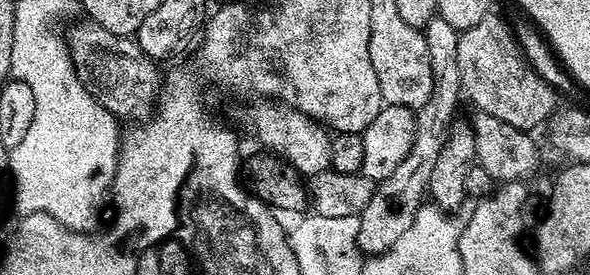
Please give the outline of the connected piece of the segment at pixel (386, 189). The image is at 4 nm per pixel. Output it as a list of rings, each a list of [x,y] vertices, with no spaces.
[[[435,17],[428,21],[426,27],[421,28],[421,33],[424,45],[428,45],[428,61],[430,71],[434,75],[434,85],[429,101],[417,108],[414,144],[408,157],[404,157],[404,161],[396,165],[396,169],[387,179],[381,180],[375,186],[374,196],[368,201],[368,205],[364,205],[362,214],[358,216],[360,221],[358,250],[366,257],[377,257],[389,251],[414,224],[414,218],[427,198],[432,169],[436,169],[436,159],[440,157],[440,149],[446,143],[446,133],[454,119],[452,113],[458,107],[458,95],[460,99],[462,91],[460,65],[456,61],[460,32],[452,25],[448,25],[448,21]]]

